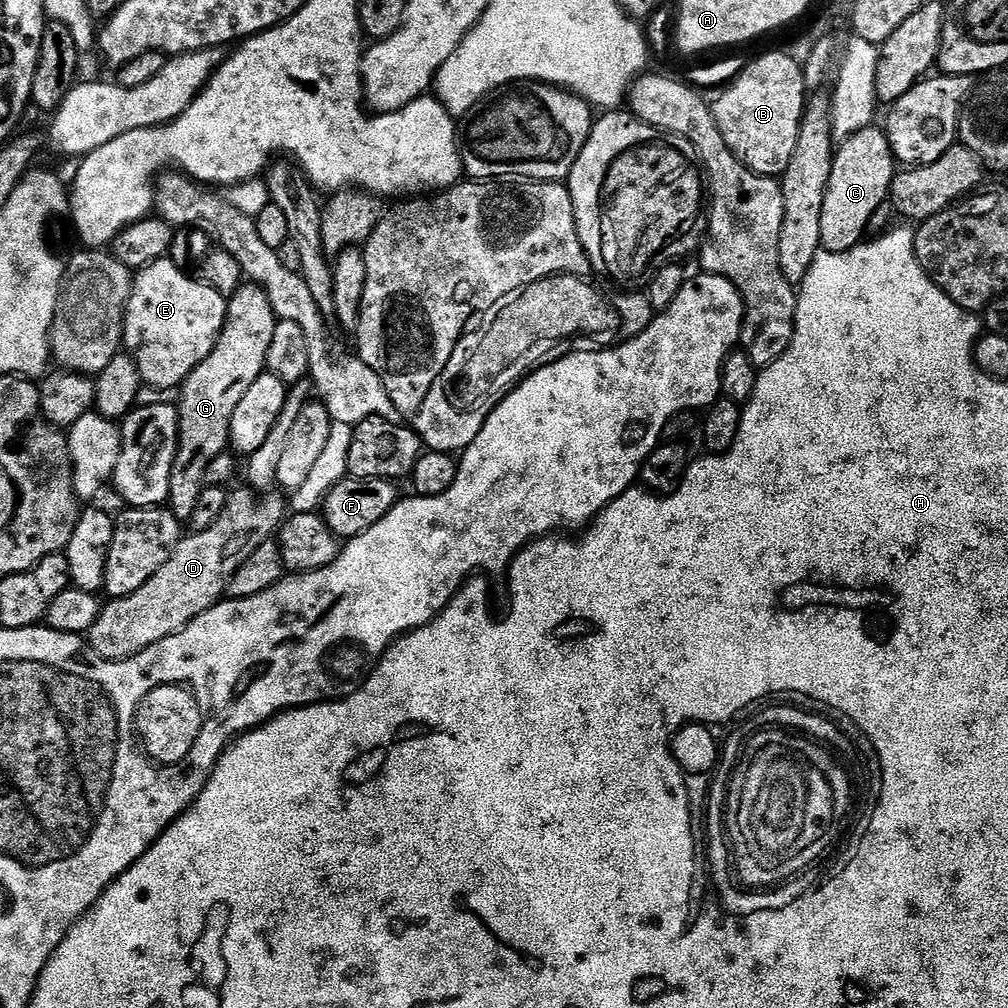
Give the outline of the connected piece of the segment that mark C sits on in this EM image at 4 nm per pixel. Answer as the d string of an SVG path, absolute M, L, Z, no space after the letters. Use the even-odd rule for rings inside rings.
M871 124L860 129L859 131L847 137L846 139L843 139L839 143L839 146L835 149L832 164L831 164L830 179L827 182L826 195L823 199L823 204L822 204L822 218L820 219L820 222L819 222L820 244L821 244L821 247L827 252L832 252L832 253L848 252L850 249L856 247L856 245L861 243L861 240L863 239L862 234L864 230L865 232L867 231L867 228L869 227L869 224L871 223L873 214L876 212L878 206L885 203L885 200L889 197L891 186L892 186L892 180L896 173L896 159L892 152L891 146L889 146L887 133L881 127L880 129L876 127L877 125Z

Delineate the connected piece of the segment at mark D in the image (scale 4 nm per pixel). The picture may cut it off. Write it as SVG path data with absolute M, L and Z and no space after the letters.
M251 487L232 488L221 513L206 530L192 532L149 580L129 596L109 599L101 607L96 621L86 633L86 644L105 660L126 660L135 657L142 648L182 631L195 616L213 608L225 595L226 582L238 570L248 553L273 535L274 524L264 520L264 508Z

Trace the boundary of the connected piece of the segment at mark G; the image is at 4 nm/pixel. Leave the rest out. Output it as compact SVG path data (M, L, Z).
M241 283L227 297L227 302L228 311L224 314L224 322L220 325L220 334L215 344L178 388L180 404L176 457L170 474L166 504L181 522L191 521L200 490L206 484L209 465L219 456L225 455L234 406L238 406L242 394L246 394L246 390L250 390L250 386L265 371L270 338L274 336L274 326L278 323L270 306L270 298L266 298L257 284Z

